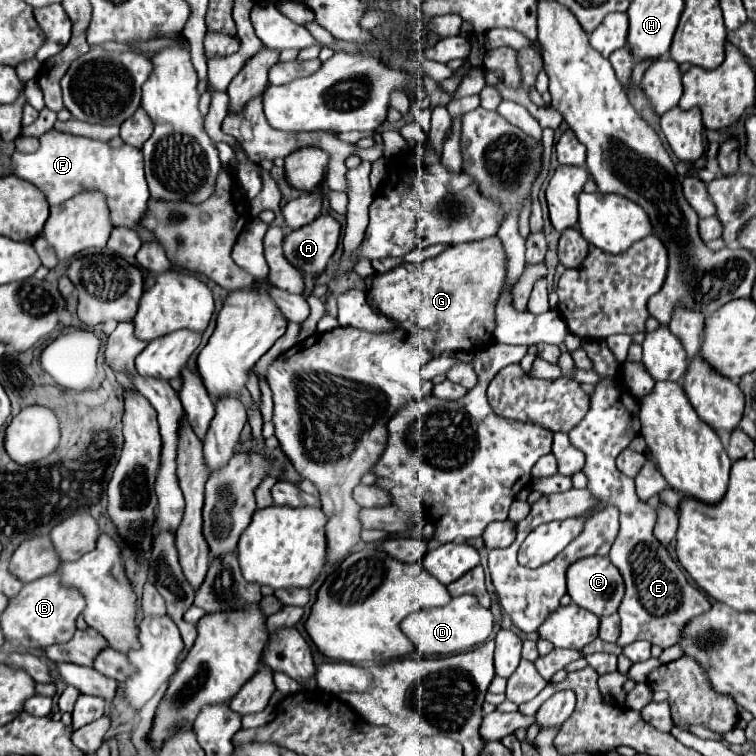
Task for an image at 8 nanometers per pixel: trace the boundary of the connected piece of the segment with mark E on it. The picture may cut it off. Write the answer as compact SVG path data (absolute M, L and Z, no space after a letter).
M583 342L583 350L595 362L595 372L603 380L595 386L595 394L591 396L589 414L581 420L581 426L575 426L569 432L569 438L571 438L571 444L575 448L579 448L587 456L587 462L585 462L585 468L583 468L583 472L589 478L589 486L587 488L593 492L595 498L599 498L599 502L603 506L613 504L621 512L621 530L619 530L619 536L617 536L617 540L613 544L613 552L609 554L611 562L619 568L619 572L621 572L621 576L625 580L625 588L627 588L625 596L621 600L621 606L619 606L621 636L619 636L617 644L619 646L627 646L627 644L631 644L635 640L649 640L651 644L657 644L661 648L669 648L669 646L679 644L683 628L695 616L711 610L711 602L709 602L709 598L699 588L691 586L691 582L687 580L687 572L683 570L683 566L677 560L671 560L667 548L653 536L653 526L657 522L655 508L651 508L647 502L639 500L639 496L635 494L635 482L633 482L633 478L621 474L617 470L617 466L615 466L615 458L625 448L625 442L629 446L629 442L635 436L639 436L639 430L641 430L641 424L639 424L639 402L629 394L629 390L627 390L627 396L625 396L623 386L617 382L617 376L619 376L619 370L621 370L619 362L615 360L613 352L607 348L605 342Z

